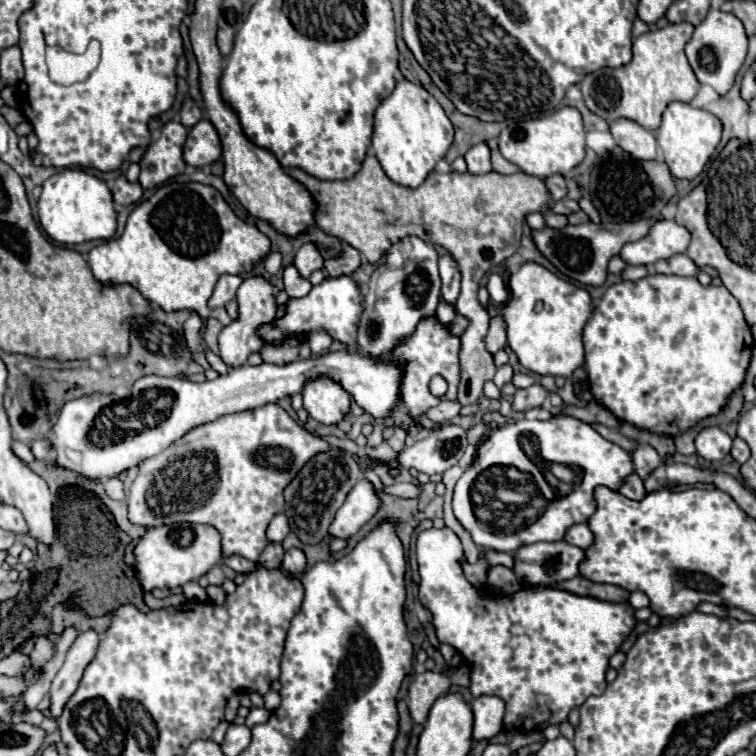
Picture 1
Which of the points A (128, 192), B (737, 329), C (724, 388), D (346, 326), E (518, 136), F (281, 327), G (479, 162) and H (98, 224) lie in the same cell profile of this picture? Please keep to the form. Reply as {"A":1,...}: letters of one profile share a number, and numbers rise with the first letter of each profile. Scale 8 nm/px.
{"A":1,"B":2,"C":2,"D":3,"E":4,"F":3,"G":5,"H":6}

